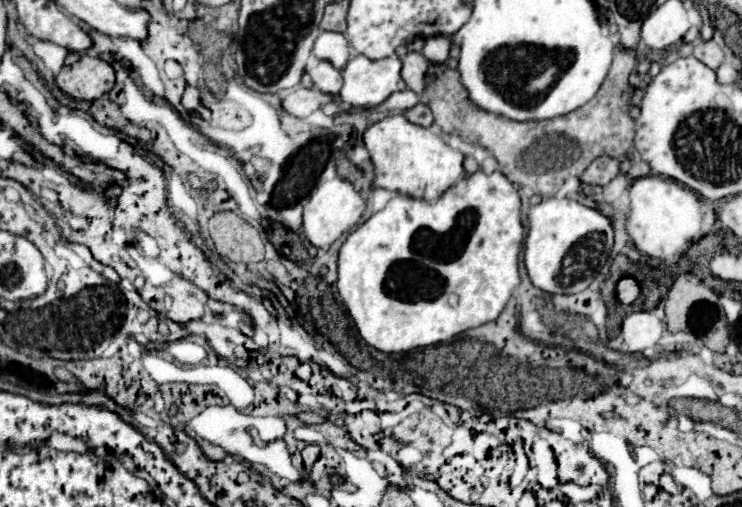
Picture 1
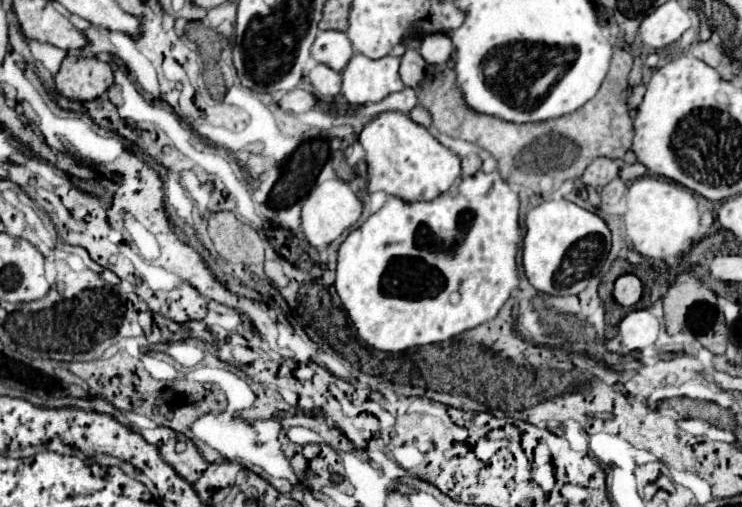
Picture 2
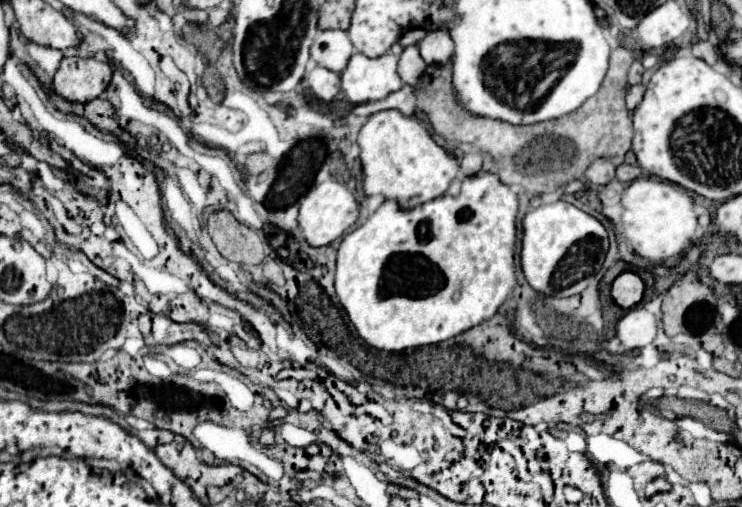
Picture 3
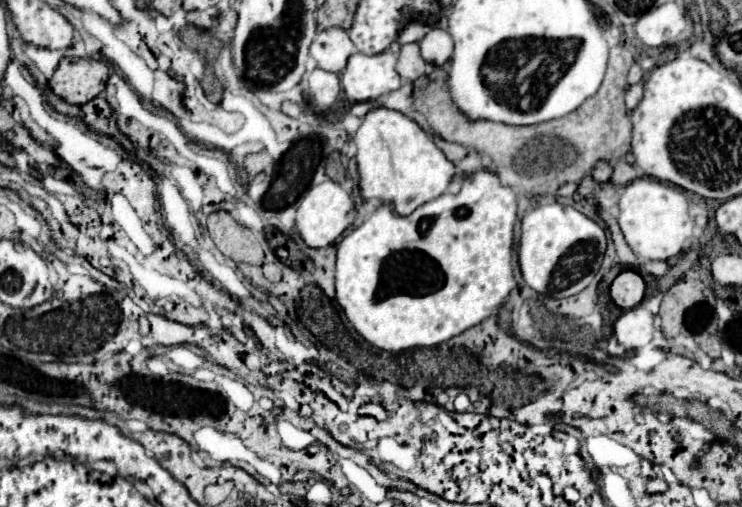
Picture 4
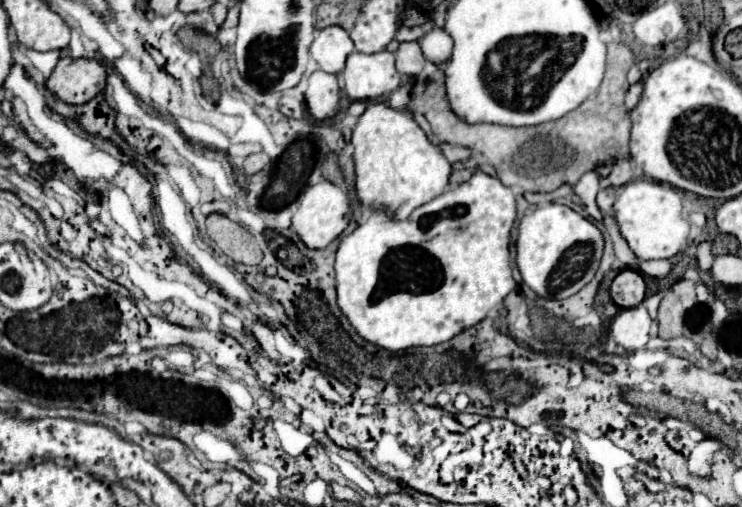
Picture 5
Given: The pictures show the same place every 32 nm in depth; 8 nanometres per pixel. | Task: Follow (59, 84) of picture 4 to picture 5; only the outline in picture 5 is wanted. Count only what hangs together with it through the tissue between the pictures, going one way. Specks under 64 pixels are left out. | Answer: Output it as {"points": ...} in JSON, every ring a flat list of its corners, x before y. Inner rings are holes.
{"points":[[62,56,46,88,66,104,86,104,106,86,106,68,92,58]]}

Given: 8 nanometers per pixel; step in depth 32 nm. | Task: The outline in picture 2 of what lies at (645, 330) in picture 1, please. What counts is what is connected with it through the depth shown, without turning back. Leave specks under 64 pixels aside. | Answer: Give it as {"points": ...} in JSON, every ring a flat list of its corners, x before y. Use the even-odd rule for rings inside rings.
{"points":[[632,310,618,324,618,336,628,350,642,350,652,346,658,338,660,322,648,310]]}

